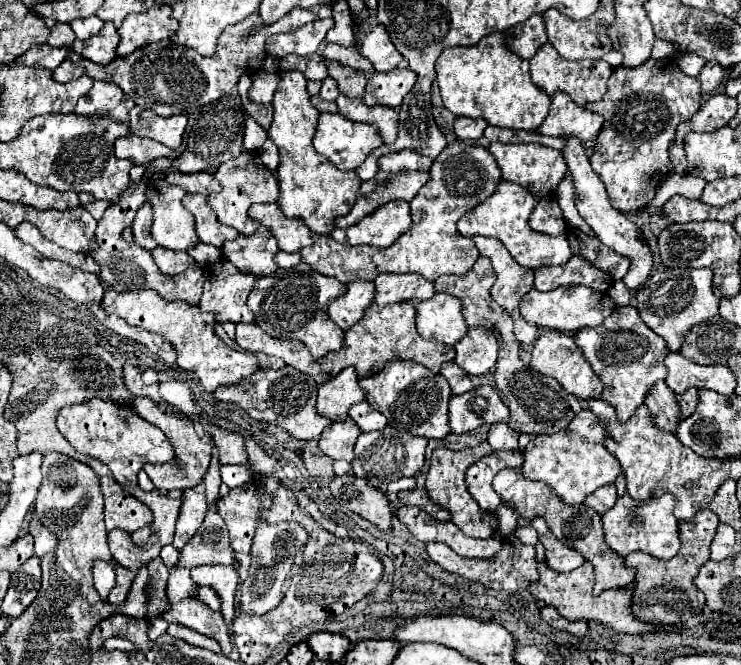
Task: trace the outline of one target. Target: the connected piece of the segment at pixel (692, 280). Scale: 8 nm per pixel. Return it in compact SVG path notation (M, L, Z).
M673 268L649 276L637 290L637 310L643 322L667 342L669 352L679 352L693 326L719 314L719 298L713 294L713 272L709 268Z

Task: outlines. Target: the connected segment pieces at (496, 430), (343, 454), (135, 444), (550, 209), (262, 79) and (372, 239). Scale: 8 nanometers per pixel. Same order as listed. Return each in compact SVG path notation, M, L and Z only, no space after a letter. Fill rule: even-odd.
M499 422L491 426L491 432L488 432L486 440L493 450L517 450L517 438L519 434L515 430Z
M351 418L345 422L335 422L327 430L323 430L319 448L325 456L329 456L333 460L343 458L347 462L353 462L353 446L355 446L359 434L361 434L359 426Z
M103 400L65 406L57 416L57 428L77 452L101 460L121 486L136 486L137 474L141 470L141 464L145 462L165 464L177 460L175 450L165 434L157 426L139 420L139 416L131 412L131 406L123 408Z
M543 198L537 208L533 210L531 218L529 218L529 226L535 230L535 232L543 232L543 234L549 234L549 236L559 236L559 234L565 234L565 218L563 218L563 212L559 208L559 204L551 198Z
M263 70L257 76L251 76L253 84L249 88L249 100L255 104L269 104L273 100L273 92L277 88L279 78L279 74L267 74Z
M403 200L387 202L349 228L335 228L331 238L343 244L369 244L377 248L391 246L411 226L409 204Z

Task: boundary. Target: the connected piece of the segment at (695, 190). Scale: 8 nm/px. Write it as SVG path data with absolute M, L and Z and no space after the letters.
M675 172L667 174L665 180L661 182L661 186L657 188L655 200L651 200L645 208L661 208L665 204L665 200L675 194L683 194L685 198L699 198L701 196L699 178L695 178L691 174L675 174Z

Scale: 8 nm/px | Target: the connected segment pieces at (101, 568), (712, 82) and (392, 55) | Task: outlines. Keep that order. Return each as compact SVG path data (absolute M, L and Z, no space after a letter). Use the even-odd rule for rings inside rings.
M95 562L93 580L95 580L99 596L103 600L109 600L109 592L115 588L115 568L107 562Z
M705 62L703 70L701 70L701 74L699 74L703 94L709 94L709 92L717 90L717 88L723 84L723 78L725 78L725 68L721 68L721 64Z
M377 24L365 36L363 46L361 46L361 52L363 52L365 58L369 58L373 62L375 70L381 70L381 72L393 70L403 60L403 56L393 46L387 28L383 28L383 24Z

